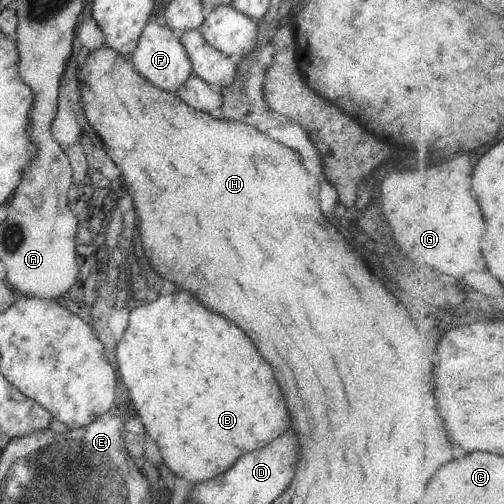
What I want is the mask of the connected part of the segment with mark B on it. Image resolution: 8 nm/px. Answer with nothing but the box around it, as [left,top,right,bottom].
[116,290,291,484]

